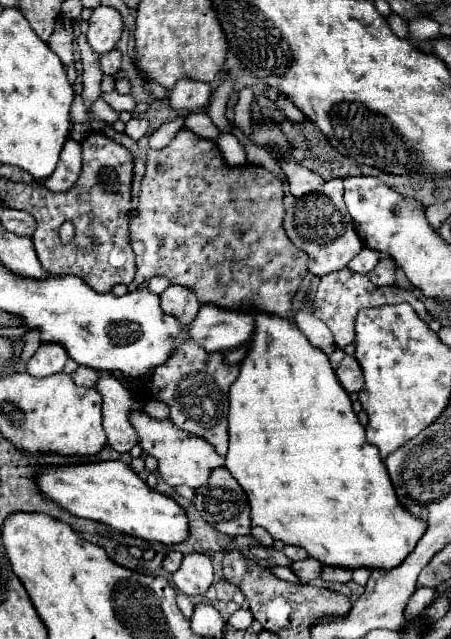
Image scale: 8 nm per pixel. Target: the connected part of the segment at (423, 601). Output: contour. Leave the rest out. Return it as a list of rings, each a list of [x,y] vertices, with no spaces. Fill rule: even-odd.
[[[417,589],[411,596],[405,609],[405,619],[412,620],[420,616],[431,603],[435,589]]]

